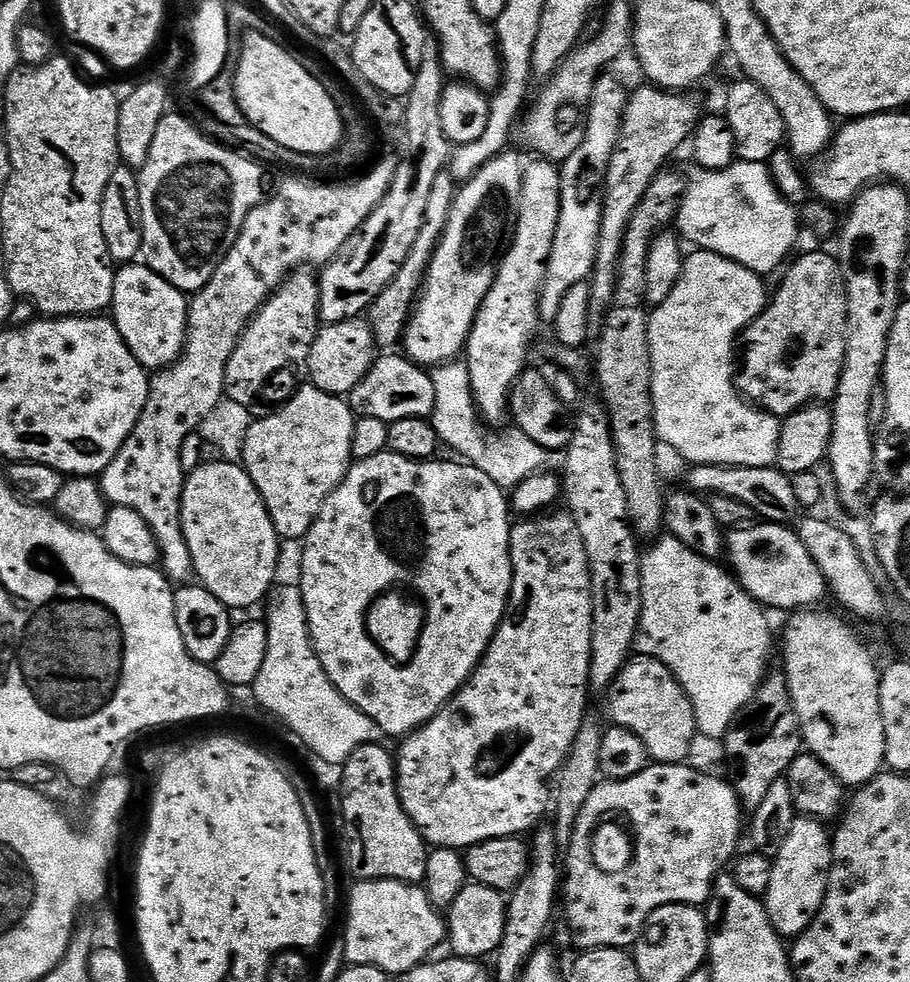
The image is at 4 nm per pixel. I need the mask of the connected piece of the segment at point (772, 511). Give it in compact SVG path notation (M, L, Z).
M697 464L687 470L689 471L687 487L697 494L728 496L731 500L737 500L750 506L750 510L754 510L757 517L764 522L791 525L797 519L798 505L794 498L792 477L775 466L771 468L759 468L758 466L731 468L725 464Z

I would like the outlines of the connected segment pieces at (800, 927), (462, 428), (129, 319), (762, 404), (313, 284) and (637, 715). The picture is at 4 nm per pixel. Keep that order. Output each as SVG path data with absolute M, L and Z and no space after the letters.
M797 815L796 821L790 826L790 834L786 842L782 842L782 850L772 860L772 873L768 893L762 897L764 907L768 909L768 917L774 930L782 938L800 936L811 926L828 889L828 875L832 869L832 836L827 832L821 821L813 820L810 816Z
M455 360L437 365L430 375L435 392L434 410L430 419L440 441L459 450L467 463L482 470L500 488L511 490L536 472L556 472L563 469L565 462L563 449L550 451L546 447L538 446L532 438L522 434L517 428L510 428L510 431L501 435L486 432L487 427L476 411L469 368L465 361Z
M143 262L123 265L117 271L110 316L126 346L145 370L169 368L180 359L188 333L189 303L185 293L170 286L166 278L150 270Z
M808 252L788 273L784 276L784 281L780 284L780 289L769 299L764 312L760 317L749 324L738 337L738 347L734 353L734 379L736 390L751 402L755 407L762 408L770 415L783 418L796 412L799 408L805 408L808 404L817 402L828 402L835 397L838 390L840 375L844 369L844 355L846 354L846 342L844 341L844 331L848 325L848 295L844 289L844 272L840 269L839 259L835 255L827 256L824 252Z
M300 270L281 282L268 301L256 311L252 321L244 327L244 333L234 346L234 354L230 354L230 362L226 366L224 391L227 399L251 405L251 400L263 390L264 383L271 376L278 375L283 368L307 365L310 346L320 324L316 309L320 285L317 277L310 273Z
M633 655L624 669L614 678L606 693L611 723L617 728L630 730L642 738L649 757L658 764L685 763L690 746L697 735L694 706L674 678L672 671L662 662L649 656Z

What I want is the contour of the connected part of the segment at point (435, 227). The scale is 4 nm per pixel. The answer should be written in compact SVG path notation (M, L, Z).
M445 170L434 178L434 187L430 189L430 199L426 206L426 218L422 222L422 230L406 258L406 262L398 270L398 274L378 294L370 309L370 323L372 334L376 339L377 345L381 349L388 350L391 344L399 345L404 335L404 326L410 315L410 305L417 295L418 289L423 281L424 273L427 269L429 260L432 259L432 252L440 239L440 233L444 230L444 224L448 220L448 211L456 197L457 181L452 179L451 171Z

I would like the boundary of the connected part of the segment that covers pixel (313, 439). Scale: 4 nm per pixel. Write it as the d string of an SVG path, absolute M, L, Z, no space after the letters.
M311 386L298 389L277 412L251 421L245 438L242 466L254 482L281 541L303 541L330 494L344 481L344 475L353 463L352 439L356 421L347 399L331 396Z

